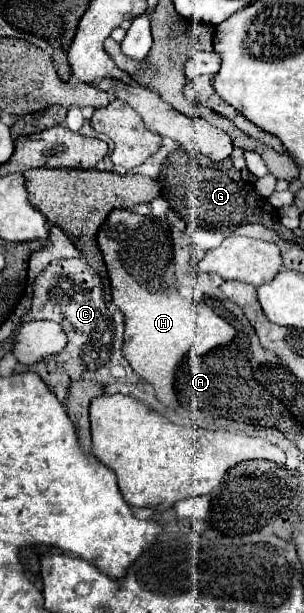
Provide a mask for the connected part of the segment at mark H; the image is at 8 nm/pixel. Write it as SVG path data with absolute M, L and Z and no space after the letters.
M129 209L109 213L97 235L107 273L111 279L113 303L125 313L125 355L133 371L155 387L157 399L177 409L173 389L175 371L189 355L207 355L211 349L229 345L237 331L205 303L183 299L175 287L173 241L169 225L151 215L143 217Z

